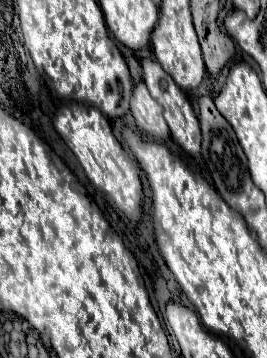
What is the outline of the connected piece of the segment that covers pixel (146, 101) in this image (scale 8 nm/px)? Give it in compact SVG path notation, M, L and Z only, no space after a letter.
M142 80L134 86L130 110L136 118L136 126L140 132L144 132L152 138L158 138L158 140L166 140L170 136L168 124L162 116L162 106L150 96L150 92Z

